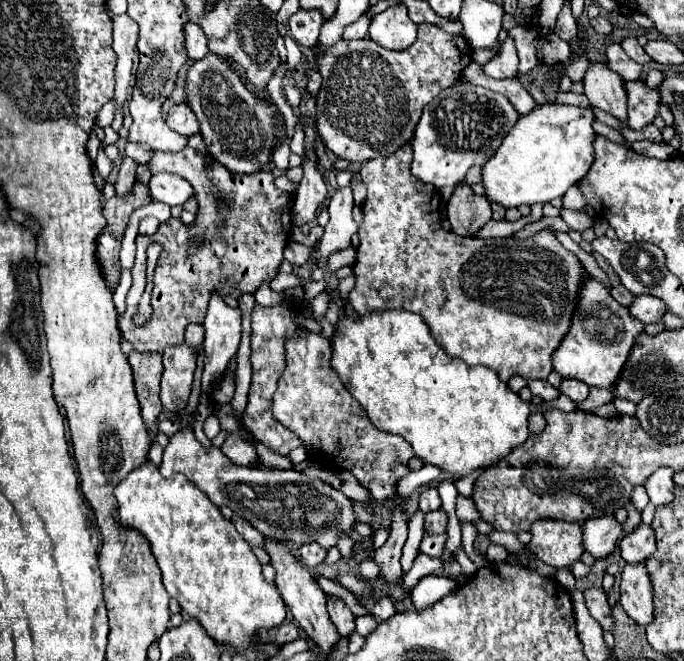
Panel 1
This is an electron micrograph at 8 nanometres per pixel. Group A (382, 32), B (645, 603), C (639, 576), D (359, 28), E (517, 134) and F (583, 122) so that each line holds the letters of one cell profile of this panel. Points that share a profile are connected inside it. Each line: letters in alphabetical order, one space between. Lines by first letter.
A
B C
D
E F

